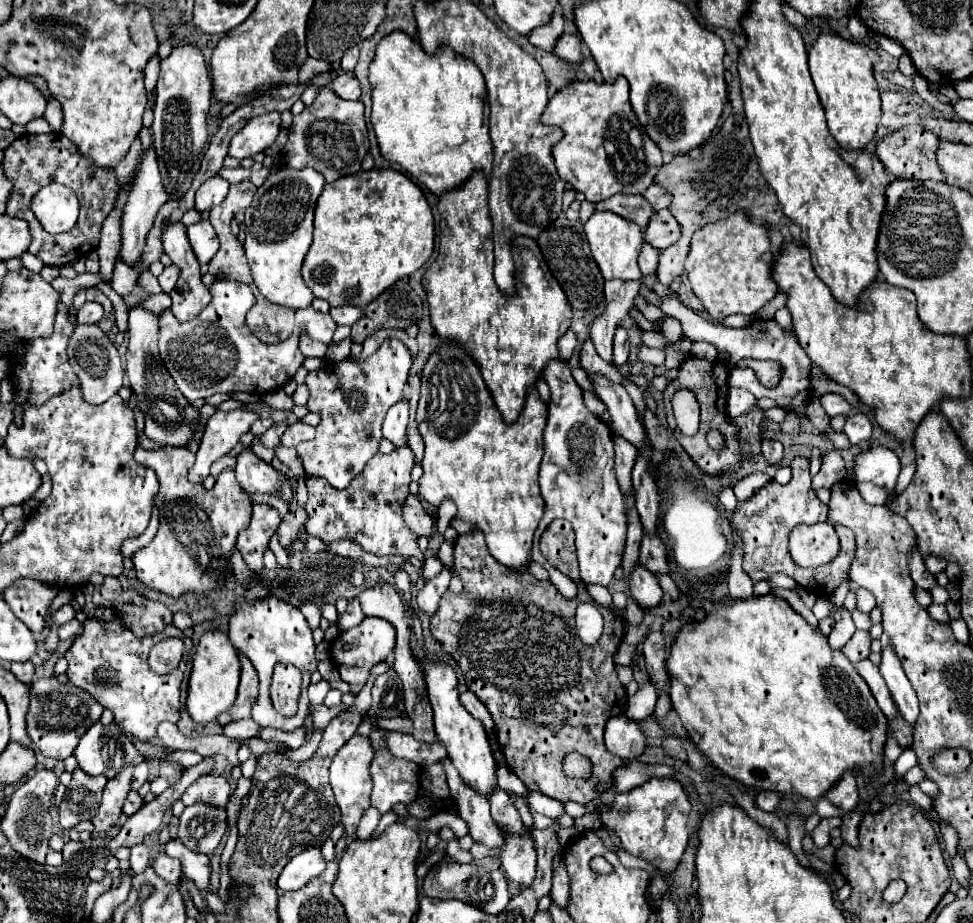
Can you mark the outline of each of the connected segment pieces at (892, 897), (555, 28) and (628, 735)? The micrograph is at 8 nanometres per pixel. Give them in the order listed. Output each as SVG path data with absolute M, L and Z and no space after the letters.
M901 879L891 881L883 893L883 899L888 904L898 902L905 894L906 884Z
M556 13L556 15L552 15L552 21L548 25L532 31L532 35L528 39L532 41L532 45L536 45L544 51L554 51L554 45L562 33L564 33L564 17Z
M616 715L608 719L604 729L604 745L612 755L624 761L634 761L644 753L646 739L640 725L626 715Z

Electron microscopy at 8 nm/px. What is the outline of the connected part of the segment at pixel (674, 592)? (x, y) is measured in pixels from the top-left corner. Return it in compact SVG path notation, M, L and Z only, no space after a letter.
M669 574L659 576L658 582L664 593L670 595L674 601L679 599L678 589Z

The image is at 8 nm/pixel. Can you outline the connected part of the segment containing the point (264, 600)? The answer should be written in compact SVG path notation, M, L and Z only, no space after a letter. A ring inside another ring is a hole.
M274 595L252 599L252 601L238 597L234 603L234 611L230 615L228 637L230 637L232 645L252 661L252 665L256 667L258 677L260 677L260 695L258 695L256 705L252 707L252 719L262 727L274 727L280 731L294 731L294 729L302 727L304 717L308 717L309 714L307 690L311 684L311 675L316 671L316 655L314 655L316 643L312 639L312 629L310 629L308 621L304 619L304 615L296 607L276 599ZM276 663L292 663L294 667L298 667L302 671L300 709L298 709L298 715L294 715L294 717L280 715L270 701L270 681L272 681L272 671L274 671Z

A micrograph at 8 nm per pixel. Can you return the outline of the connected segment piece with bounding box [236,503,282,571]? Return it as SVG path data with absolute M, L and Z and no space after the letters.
M254 503L252 519L250 519L248 527L238 533L238 541L236 541L236 549L240 551L244 563L252 571L264 569L262 557L264 557L264 551L268 549L270 537L278 529L280 521L282 519L280 519L280 515L278 515L278 511L274 507Z

